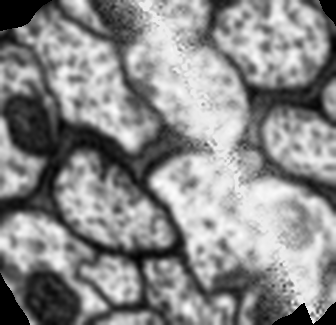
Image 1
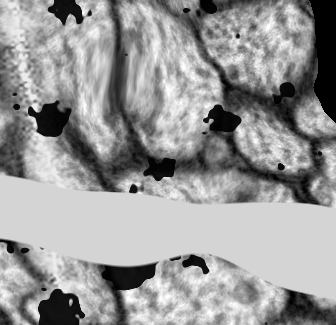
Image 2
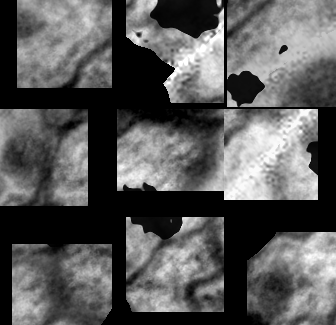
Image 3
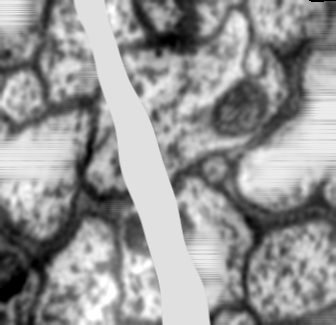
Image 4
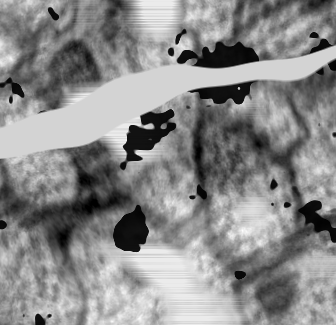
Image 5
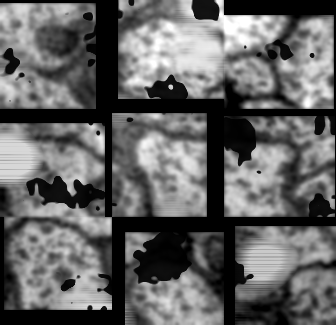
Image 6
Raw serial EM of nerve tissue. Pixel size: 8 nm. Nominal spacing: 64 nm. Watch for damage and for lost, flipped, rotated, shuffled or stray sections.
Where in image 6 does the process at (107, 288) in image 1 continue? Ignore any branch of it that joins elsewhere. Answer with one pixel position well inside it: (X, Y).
(248, 77)

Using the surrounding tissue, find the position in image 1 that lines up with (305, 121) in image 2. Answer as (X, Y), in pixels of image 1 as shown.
(330, 97)

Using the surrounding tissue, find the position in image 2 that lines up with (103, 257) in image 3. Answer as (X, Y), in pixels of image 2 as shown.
(247, 45)

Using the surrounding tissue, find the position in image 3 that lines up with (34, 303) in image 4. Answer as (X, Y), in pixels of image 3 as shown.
(251, 12)

